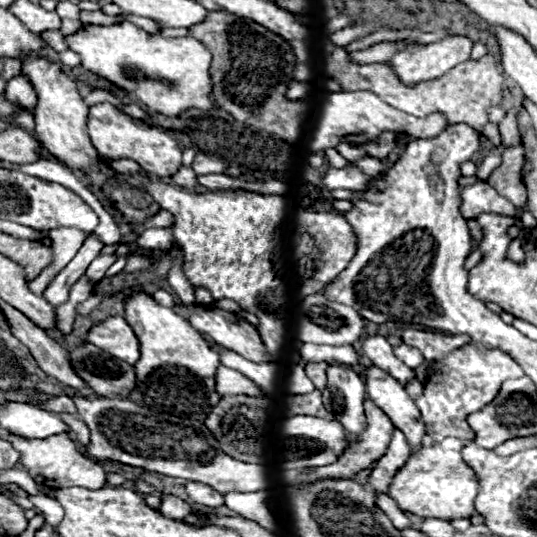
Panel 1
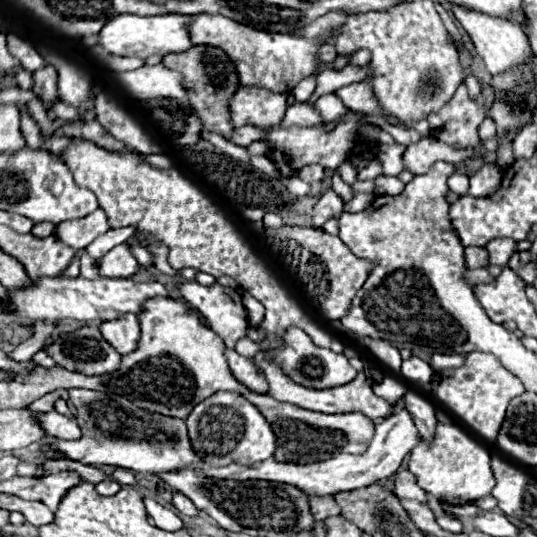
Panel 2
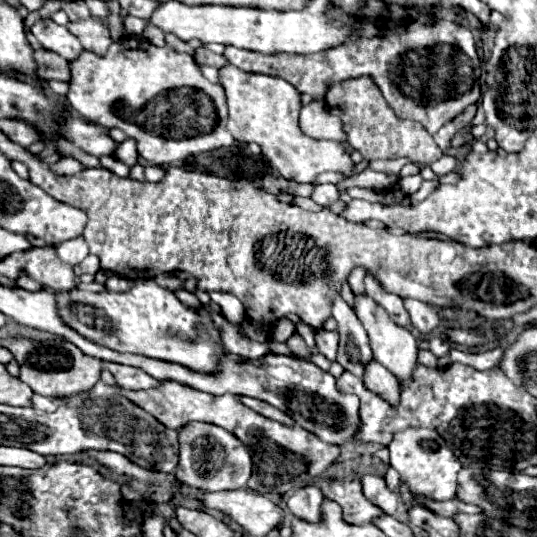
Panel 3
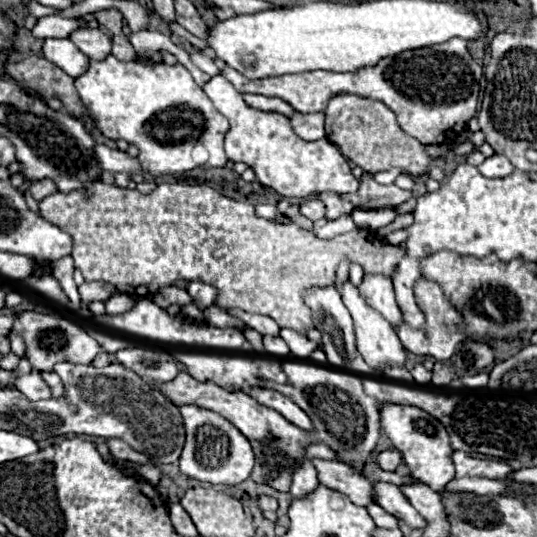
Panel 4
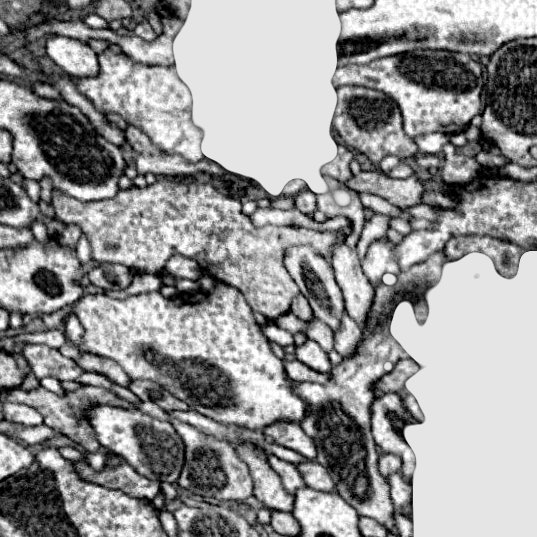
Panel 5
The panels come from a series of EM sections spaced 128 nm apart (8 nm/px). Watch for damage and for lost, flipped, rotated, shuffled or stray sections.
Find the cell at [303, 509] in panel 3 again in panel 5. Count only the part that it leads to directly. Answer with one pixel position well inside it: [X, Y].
[291, 479]

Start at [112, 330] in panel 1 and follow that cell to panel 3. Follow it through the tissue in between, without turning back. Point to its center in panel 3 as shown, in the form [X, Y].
[130, 378]

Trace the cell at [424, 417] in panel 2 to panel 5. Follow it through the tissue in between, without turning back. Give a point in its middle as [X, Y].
[349, 340]

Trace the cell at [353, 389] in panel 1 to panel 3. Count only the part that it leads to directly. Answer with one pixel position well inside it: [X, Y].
[354, 352]

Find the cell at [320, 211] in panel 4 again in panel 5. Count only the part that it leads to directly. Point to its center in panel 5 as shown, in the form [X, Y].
[306, 202]

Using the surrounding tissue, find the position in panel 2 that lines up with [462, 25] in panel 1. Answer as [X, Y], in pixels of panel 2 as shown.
[466, 31]

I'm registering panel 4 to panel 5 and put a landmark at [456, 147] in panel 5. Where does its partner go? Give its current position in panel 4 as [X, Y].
[454, 156]

